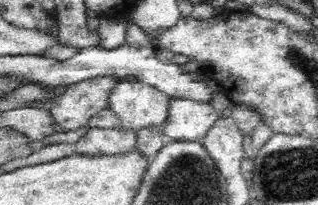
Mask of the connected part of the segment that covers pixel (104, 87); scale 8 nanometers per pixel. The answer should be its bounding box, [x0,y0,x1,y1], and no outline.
[48,77,118,133]

